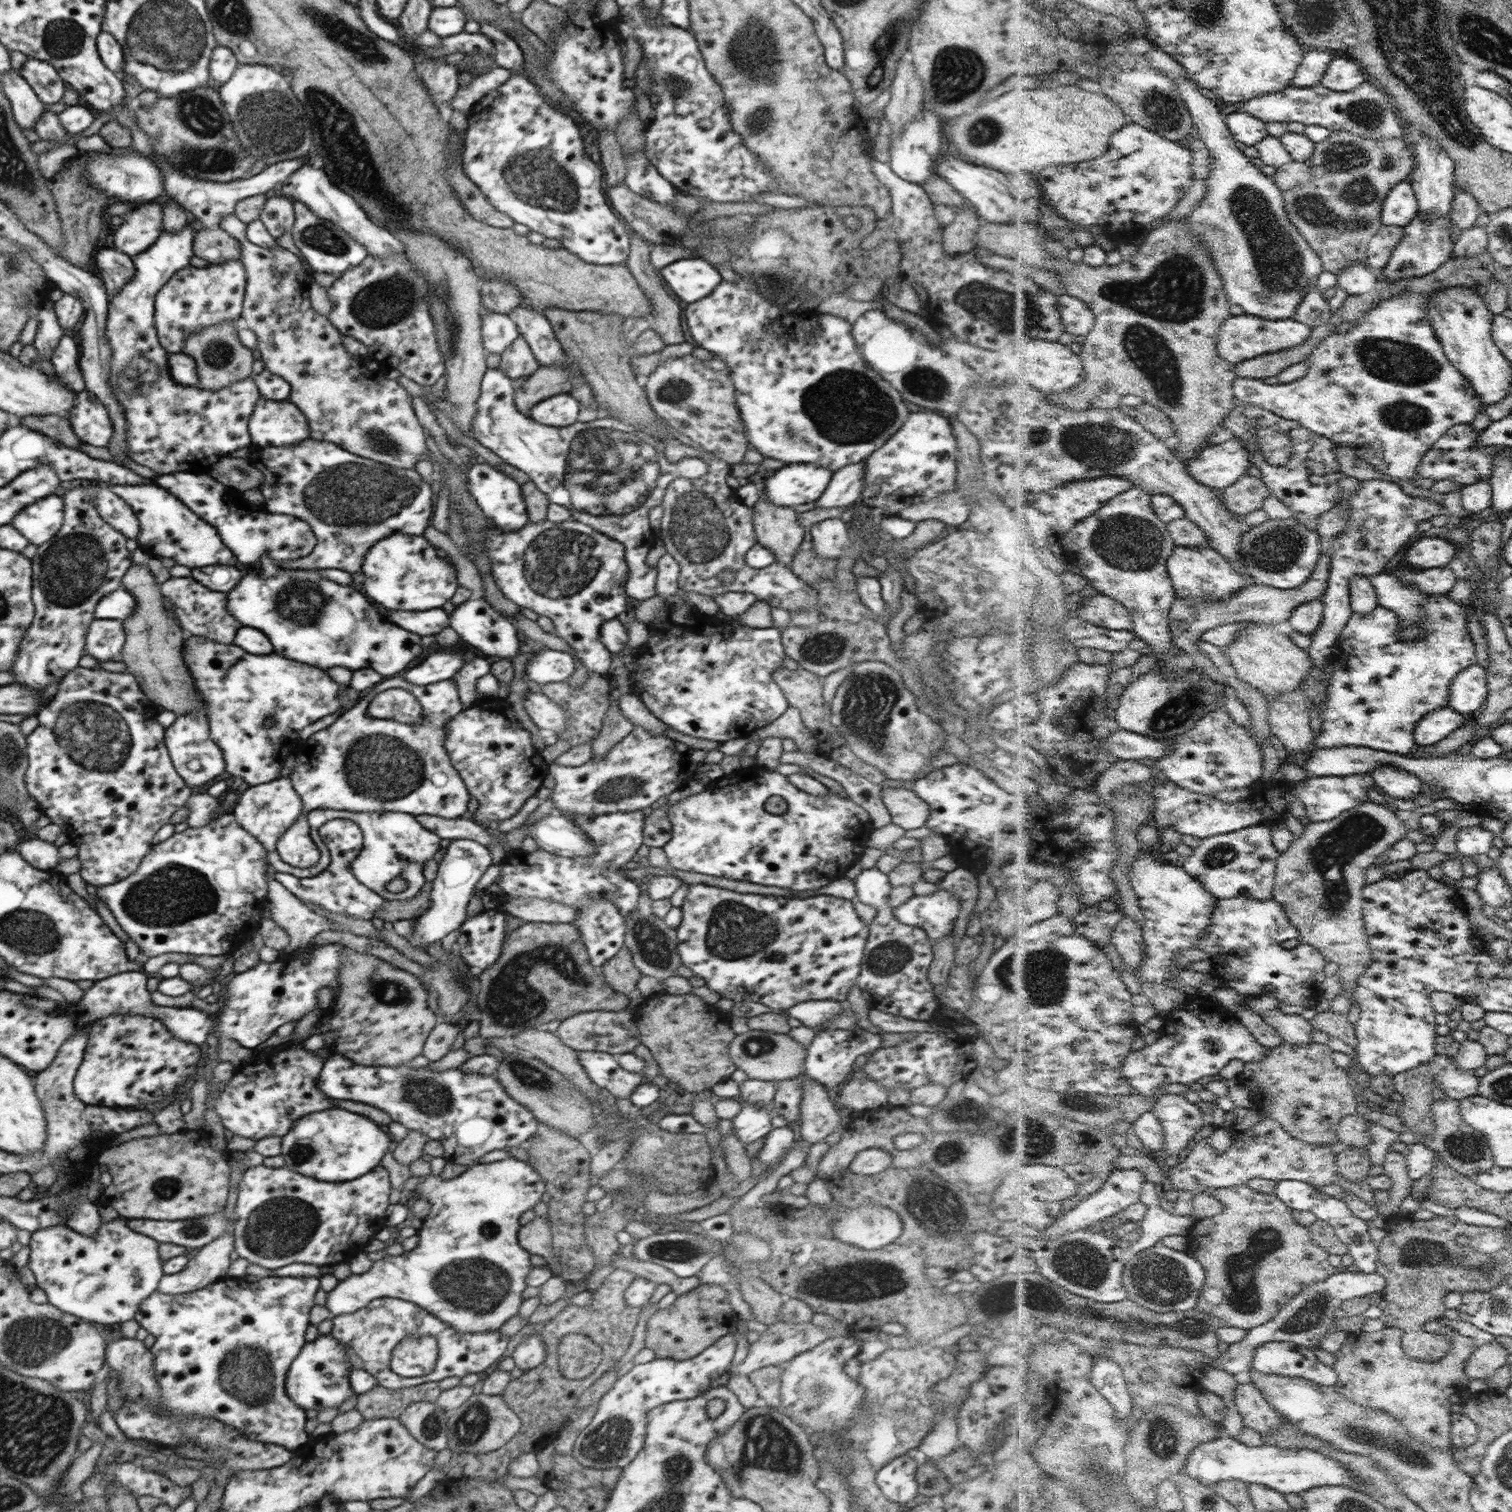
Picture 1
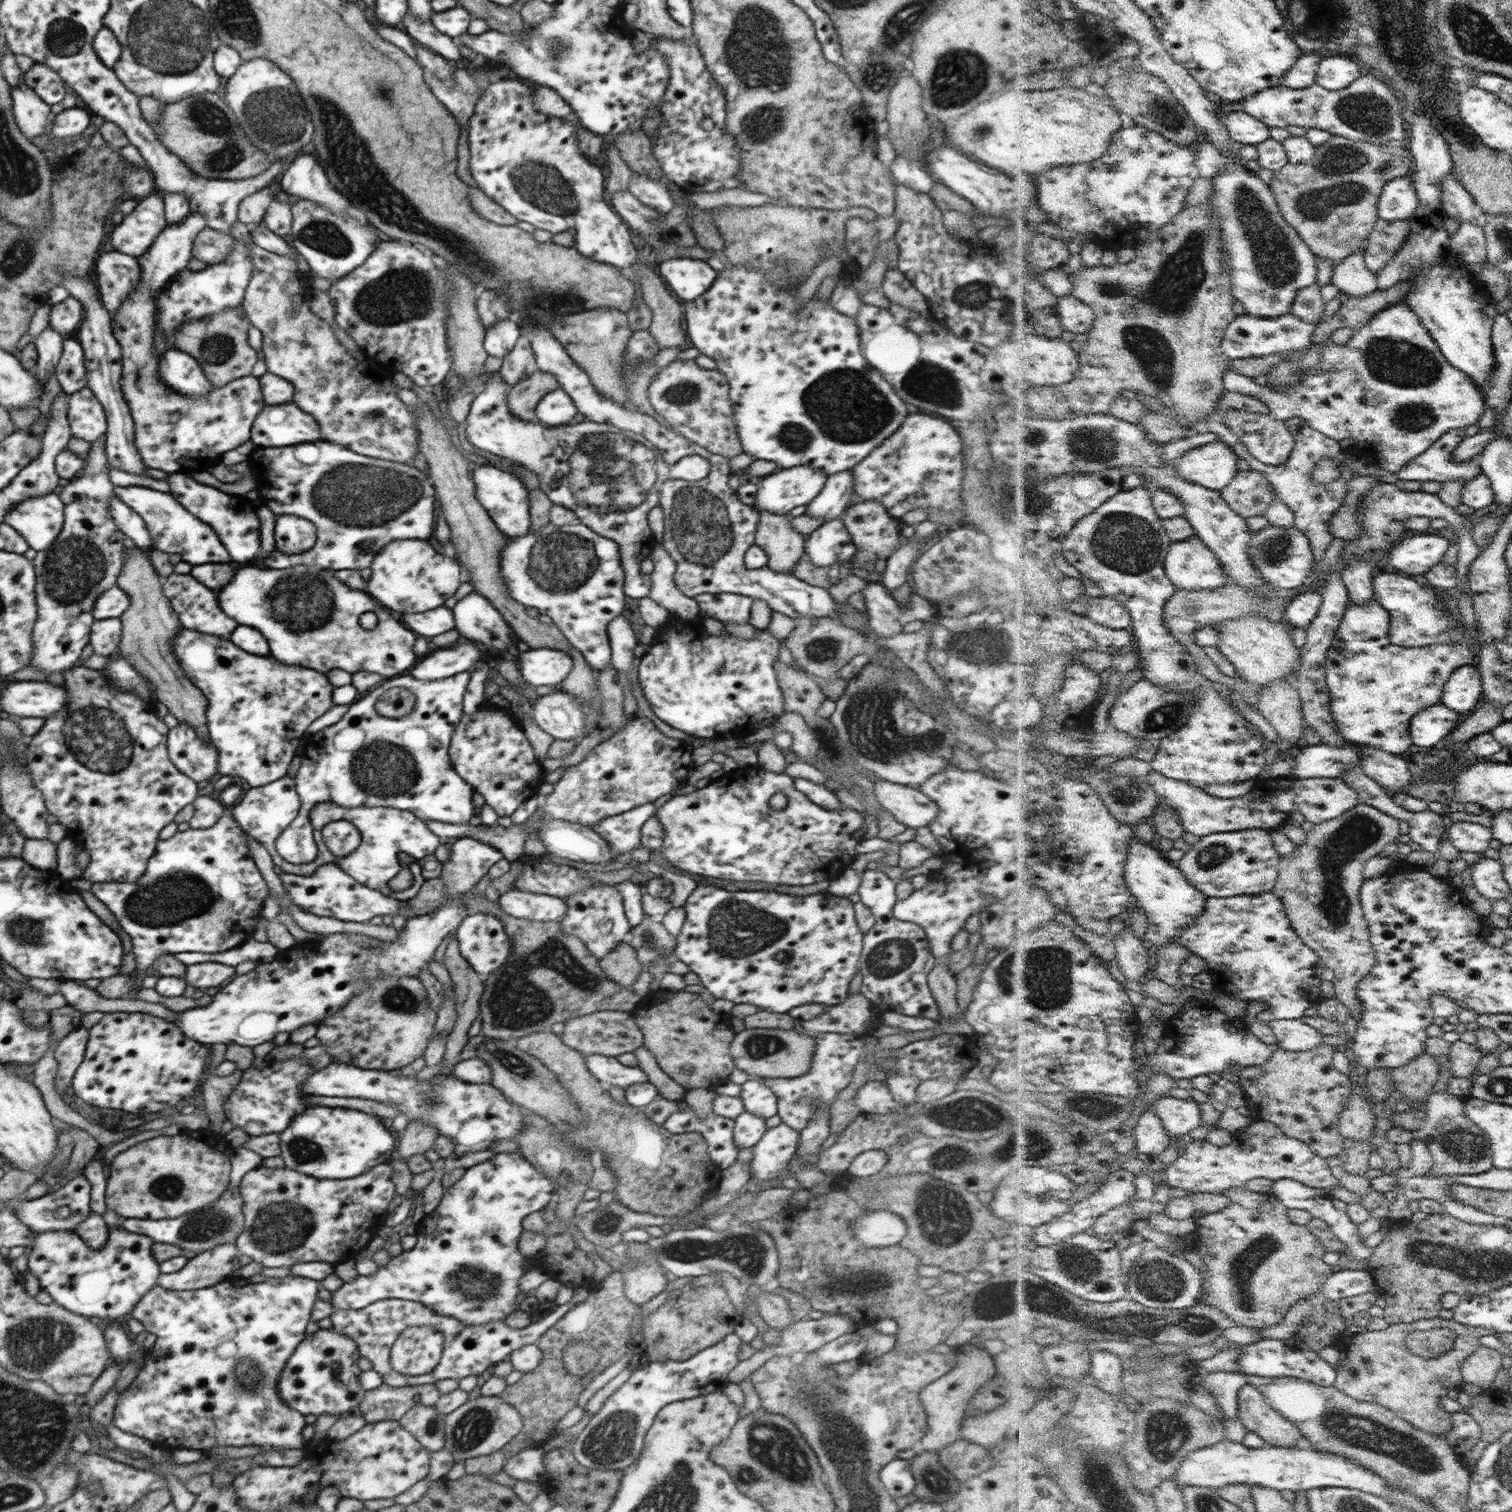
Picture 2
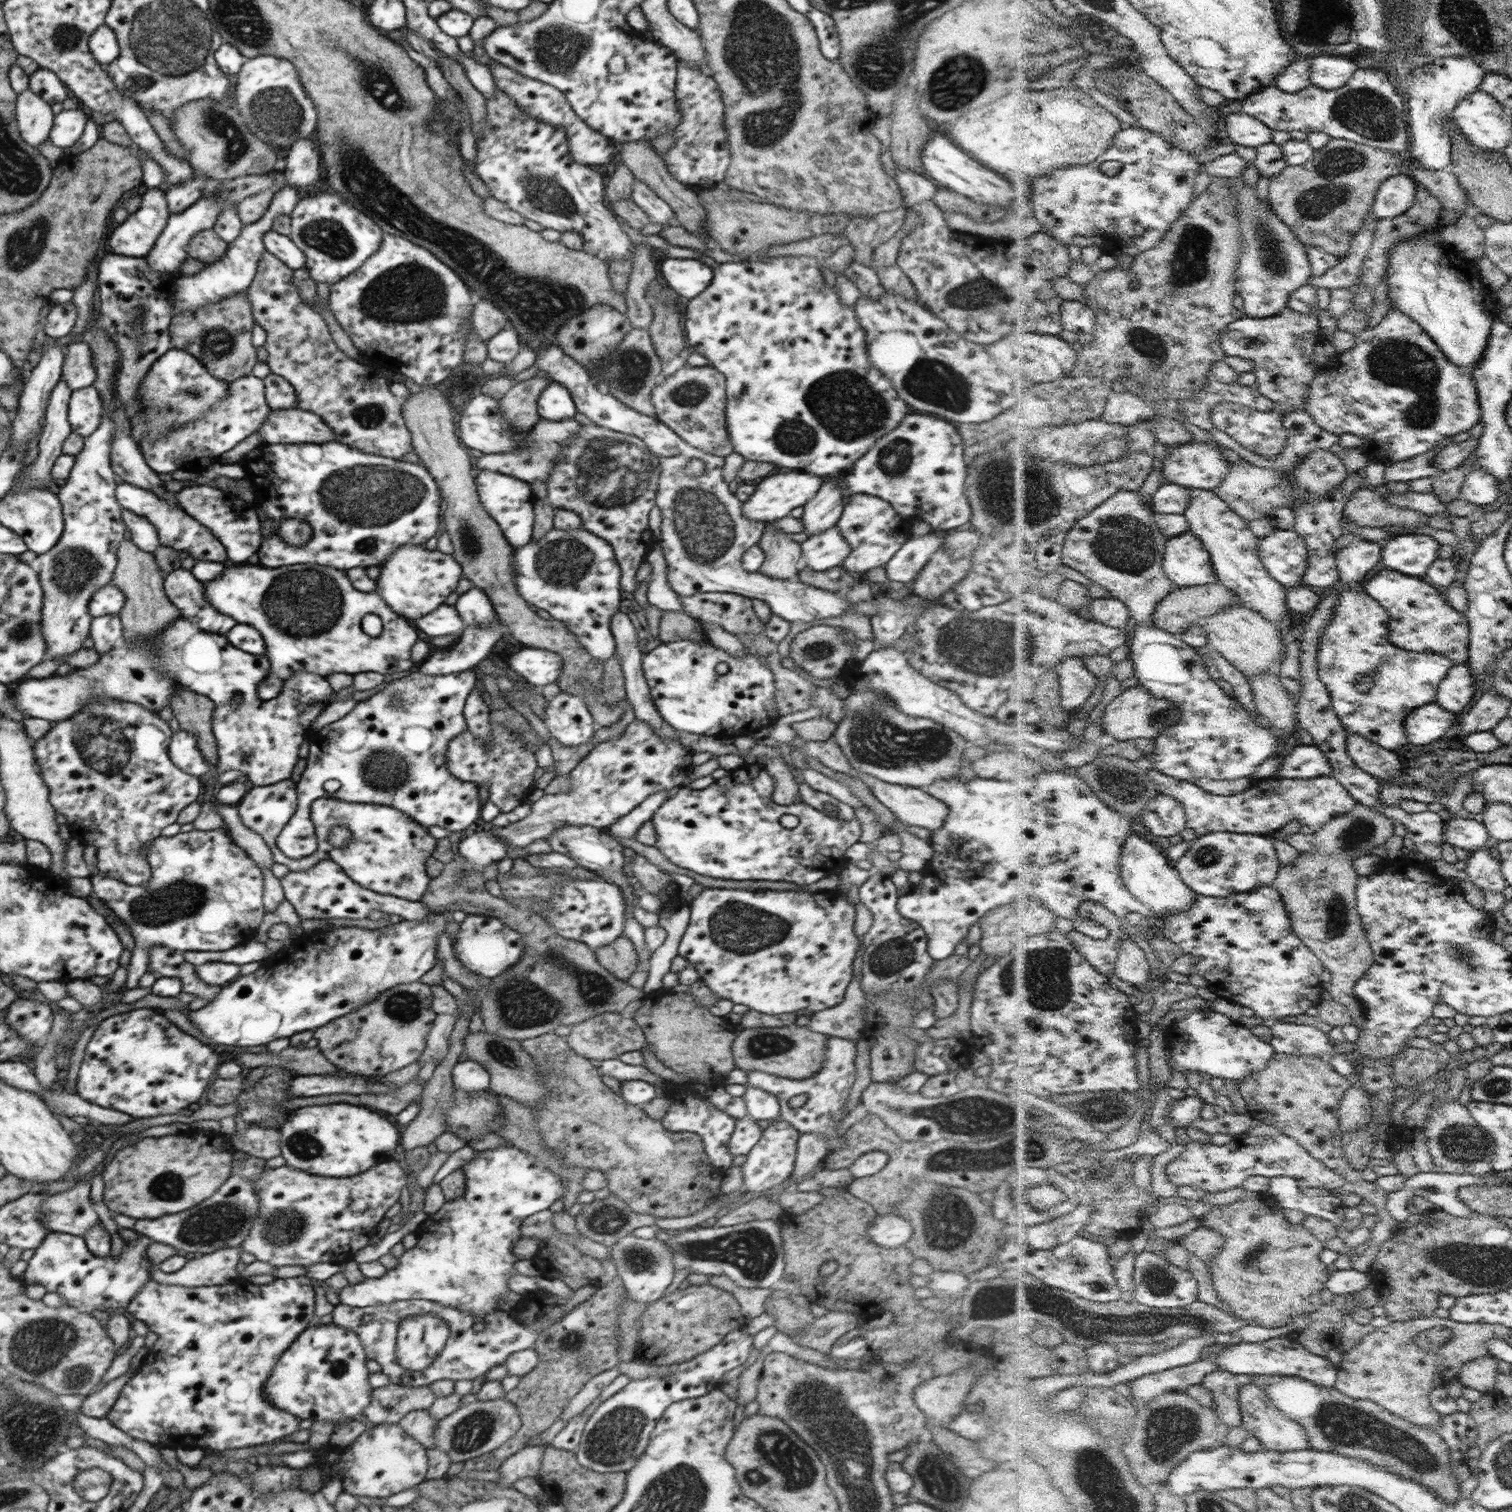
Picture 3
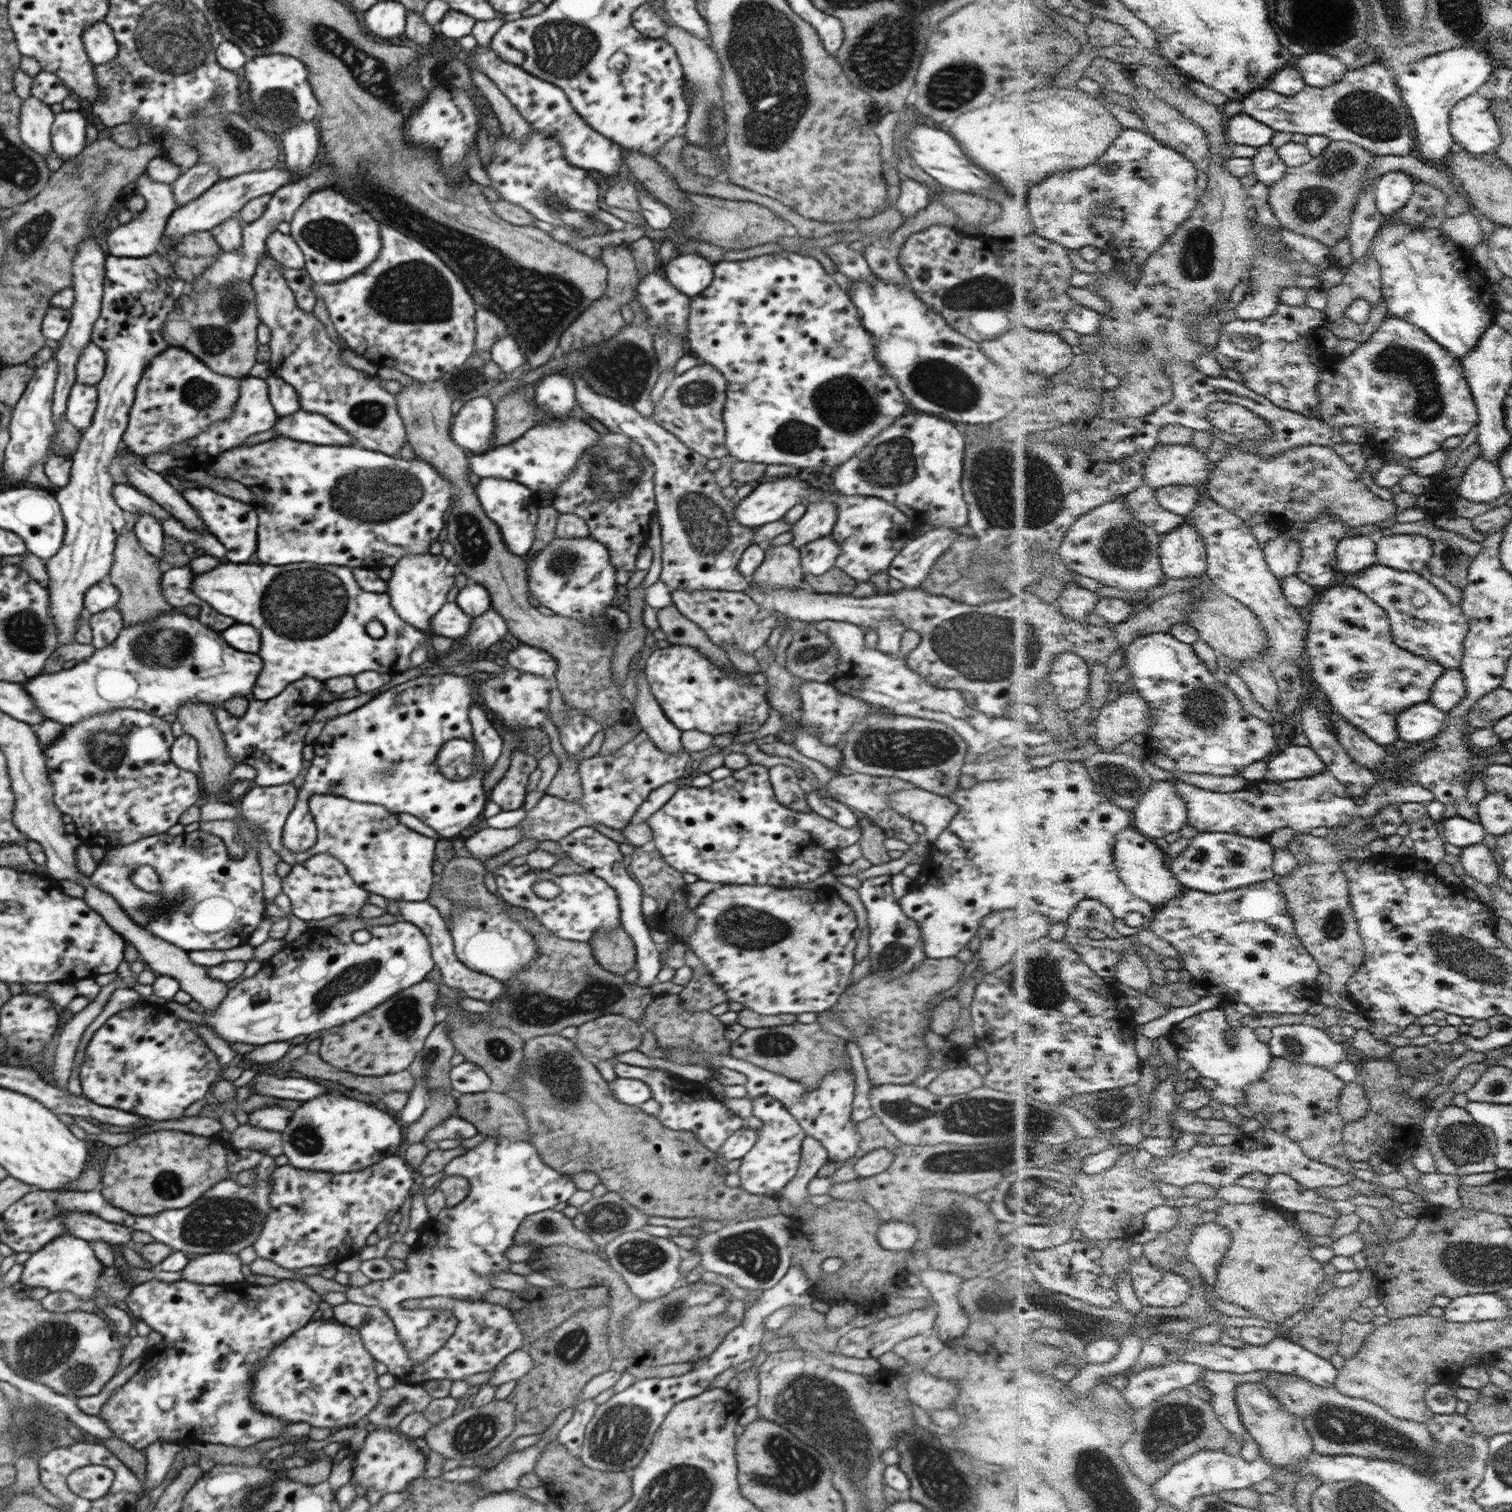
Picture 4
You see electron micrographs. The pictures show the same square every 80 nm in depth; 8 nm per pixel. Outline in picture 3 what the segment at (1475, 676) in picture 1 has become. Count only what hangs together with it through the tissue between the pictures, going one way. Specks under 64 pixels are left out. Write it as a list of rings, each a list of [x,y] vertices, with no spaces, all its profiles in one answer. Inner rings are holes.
[[[1466,663],[1455,665],[1438,692],[1437,703],[1440,706],[1454,713],[1464,712],[1466,706],[1474,703],[1478,692],[1473,686],[1473,675],[1470,674],[1469,666]]]

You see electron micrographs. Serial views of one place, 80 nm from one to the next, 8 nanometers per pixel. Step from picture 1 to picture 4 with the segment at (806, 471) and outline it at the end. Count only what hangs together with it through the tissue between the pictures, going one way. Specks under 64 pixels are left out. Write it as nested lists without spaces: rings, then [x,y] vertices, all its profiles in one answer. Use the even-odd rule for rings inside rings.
[[[787,476],[759,481],[744,499],[737,498],[735,519],[753,529],[784,518],[784,514],[800,504],[814,483]]]

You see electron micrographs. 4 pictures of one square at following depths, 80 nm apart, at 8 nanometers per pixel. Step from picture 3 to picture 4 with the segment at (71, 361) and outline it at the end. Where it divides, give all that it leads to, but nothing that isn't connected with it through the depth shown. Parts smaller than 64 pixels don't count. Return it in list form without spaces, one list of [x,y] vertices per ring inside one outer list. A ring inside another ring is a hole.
[[[90,341],[78,357],[75,371],[75,382],[94,385],[103,379],[106,370],[106,357],[104,351]]]

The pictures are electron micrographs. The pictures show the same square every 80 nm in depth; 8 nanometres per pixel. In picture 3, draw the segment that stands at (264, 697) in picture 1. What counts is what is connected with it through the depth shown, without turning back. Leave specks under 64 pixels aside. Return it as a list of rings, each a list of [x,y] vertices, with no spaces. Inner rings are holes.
[[[177,618],[165,626],[157,637],[121,641],[108,653],[100,654],[98,662],[90,668],[72,669],[66,676],[51,676],[46,679],[26,679],[14,685],[14,701],[24,717],[40,718],[56,722],[66,722],[80,714],[86,706],[94,706],[102,700],[134,702],[144,706],[152,714],[157,714],[172,702],[176,688],[193,690],[206,696],[214,704],[212,712],[212,730],[217,742],[218,773],[222,775],[230,770],[242,771],[249,781],[258,786],[271,786],[288,780],[296,766],[298,749],[302,741],[311,732],[311,724],[330,704],[333,690],[328,682],[318,674],[298,672],[284,680],[284,686],[277,698],[262,701],[258,698],[258,685],[268,679],[270,662],[265,655],[246,654],[232,646],[224,635],[206,633],[185,618]]]

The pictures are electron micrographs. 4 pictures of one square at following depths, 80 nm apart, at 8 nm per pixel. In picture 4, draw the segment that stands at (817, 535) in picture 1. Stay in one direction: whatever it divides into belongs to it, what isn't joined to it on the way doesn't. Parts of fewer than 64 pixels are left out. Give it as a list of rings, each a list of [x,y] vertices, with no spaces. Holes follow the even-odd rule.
[[[832,535],[806,543],[799,548],[803,574],[821,575],[835,566],[841,548]]]

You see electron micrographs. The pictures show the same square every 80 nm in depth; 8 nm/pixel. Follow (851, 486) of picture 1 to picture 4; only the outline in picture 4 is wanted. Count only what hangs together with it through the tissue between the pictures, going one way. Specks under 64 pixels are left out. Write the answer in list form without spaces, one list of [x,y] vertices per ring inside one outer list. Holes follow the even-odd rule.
[[[820,499],[806,506],[804,515],[793,525],[794,539],[790,542],[798,550],[806,543],[830,535],[836,522],[836,505],[828,499]]]

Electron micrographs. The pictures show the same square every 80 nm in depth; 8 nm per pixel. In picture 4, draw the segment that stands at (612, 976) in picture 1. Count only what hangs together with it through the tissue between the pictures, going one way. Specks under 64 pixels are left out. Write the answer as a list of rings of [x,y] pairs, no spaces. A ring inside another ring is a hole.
[[[622,926],[609,934],[599,930],[591,940],[590,946],[597,963],[608,972],[625,976],[635,968],[635,944]]]

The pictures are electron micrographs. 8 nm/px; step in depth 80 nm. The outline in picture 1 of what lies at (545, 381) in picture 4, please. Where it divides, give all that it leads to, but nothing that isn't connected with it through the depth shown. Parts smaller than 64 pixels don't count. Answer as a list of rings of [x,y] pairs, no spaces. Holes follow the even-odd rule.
[[[560,393],[538,402],[529,410],[529,417],[544,426],[560,428],[578,420],[581,404],[570,393]]]

